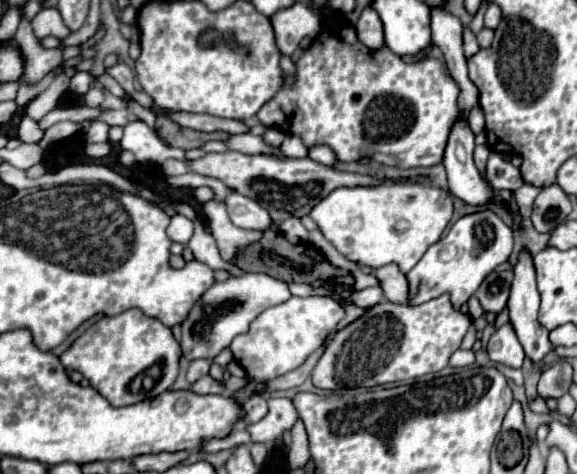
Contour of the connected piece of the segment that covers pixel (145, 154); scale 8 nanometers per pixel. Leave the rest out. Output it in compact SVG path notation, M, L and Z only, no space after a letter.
M133 121L125 125L125 133L121 139L121 147L125 151L131 151L139 163L155 163L155 161L165 161L169 157L181 159L185 157L185 151L179 153L179 149L173 149L165 145L147 125L145 121Z

